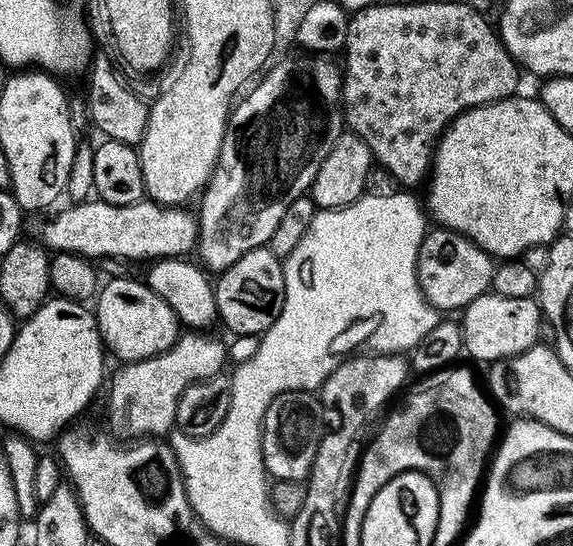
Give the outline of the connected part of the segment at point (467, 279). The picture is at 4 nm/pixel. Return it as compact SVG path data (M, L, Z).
M435 226L423 237L419 258L417 260L417 280L423 296L430 302L431 307L440 314L455 314L467 308L473 298L481 298L492 287L491 279L497 267L491 253L487 252L480 244L475 244L467 236L454 232L452 228Z

